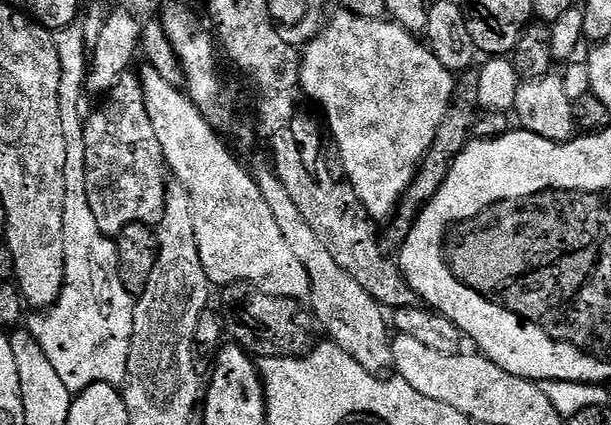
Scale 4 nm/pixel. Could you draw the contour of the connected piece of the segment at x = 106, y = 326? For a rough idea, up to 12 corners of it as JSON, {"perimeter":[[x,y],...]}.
{"perimeter":[[54,32],[65,281],[29,324],[72,393],[122,388],[136,296],[85,189],[89,48]]}

